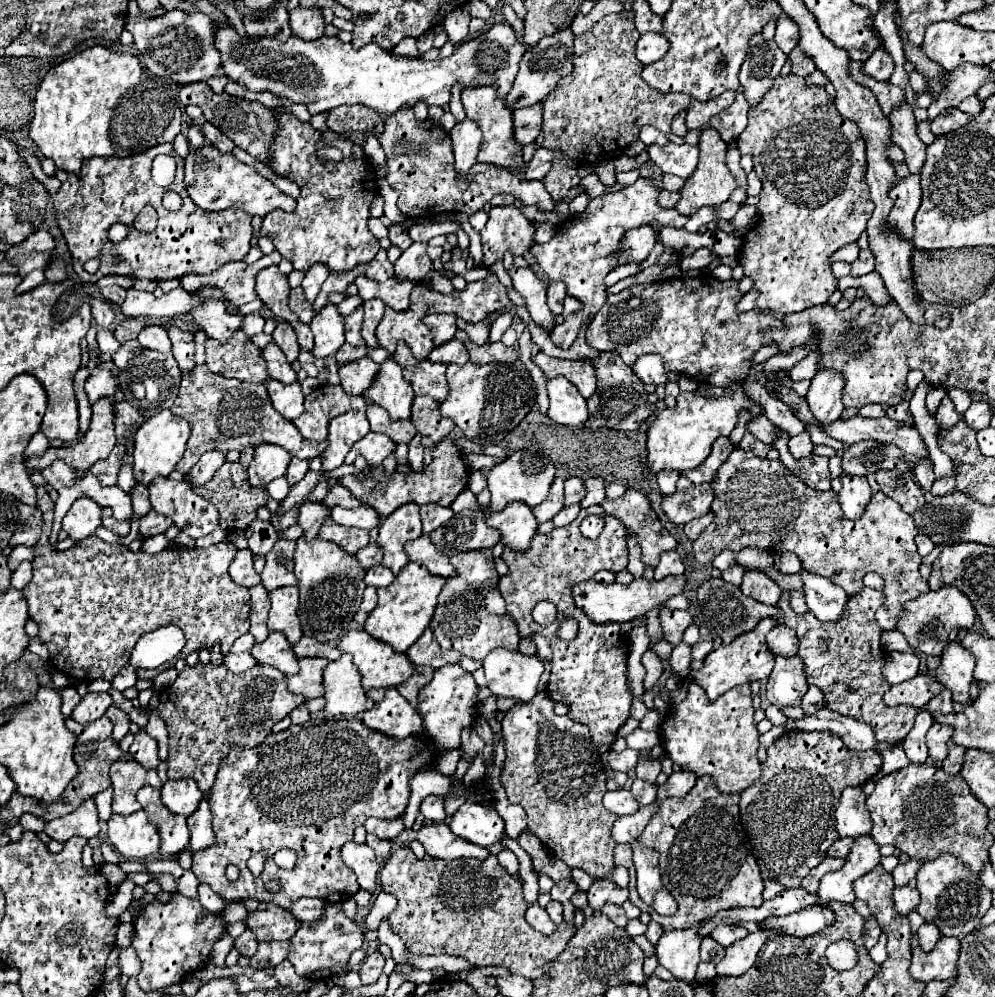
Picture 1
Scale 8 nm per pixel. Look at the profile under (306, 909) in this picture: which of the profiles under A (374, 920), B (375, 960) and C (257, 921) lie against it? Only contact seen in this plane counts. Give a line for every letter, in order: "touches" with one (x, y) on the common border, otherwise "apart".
A: apart
B: apart
C: touches (292, 914)

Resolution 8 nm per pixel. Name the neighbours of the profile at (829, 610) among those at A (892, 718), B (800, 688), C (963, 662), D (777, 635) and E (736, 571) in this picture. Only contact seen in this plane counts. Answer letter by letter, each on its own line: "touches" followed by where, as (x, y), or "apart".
A: touches (829, 621)
B: apart
C: apart
D: apart
E: apart

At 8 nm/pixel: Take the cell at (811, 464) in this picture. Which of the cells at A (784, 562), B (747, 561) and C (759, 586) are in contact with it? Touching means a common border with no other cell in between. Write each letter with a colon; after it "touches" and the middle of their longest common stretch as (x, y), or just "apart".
A: apart
B: apart
C: apart

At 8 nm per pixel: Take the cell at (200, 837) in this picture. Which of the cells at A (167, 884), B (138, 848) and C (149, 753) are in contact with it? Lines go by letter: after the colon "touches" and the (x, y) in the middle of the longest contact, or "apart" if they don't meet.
A: apart
B: apart
C: apart

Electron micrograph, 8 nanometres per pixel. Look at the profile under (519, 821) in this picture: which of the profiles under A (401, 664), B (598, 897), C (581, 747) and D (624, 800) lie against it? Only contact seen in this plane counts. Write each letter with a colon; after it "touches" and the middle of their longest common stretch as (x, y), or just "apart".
A: apart
B: apart
C: touches (509, 799)
D: apart

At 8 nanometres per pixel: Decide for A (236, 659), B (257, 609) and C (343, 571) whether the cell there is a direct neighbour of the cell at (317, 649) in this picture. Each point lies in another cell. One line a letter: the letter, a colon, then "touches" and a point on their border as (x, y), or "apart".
A: apart
B: apart
C: touches (318, 640)

